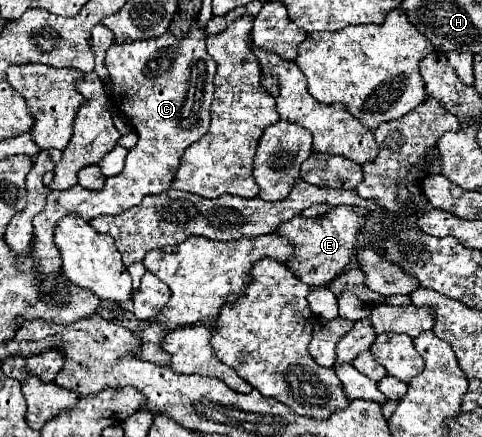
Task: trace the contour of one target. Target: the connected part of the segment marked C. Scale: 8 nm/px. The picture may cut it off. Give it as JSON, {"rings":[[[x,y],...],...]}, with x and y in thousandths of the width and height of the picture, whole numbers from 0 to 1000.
{"rings":[[[405,48],[405,62],[396,62],[396,80],[388,80],[388,89],[363,89],[359,80],[334,80],[330,89],[309,89],[309,94],[301,89],[301,94],[280,94],[280,98],[263,98],[263,103],[230,103],[230,108],[222,112],[222,121],[218,121],[218,153],[222,153],[226,176],[230,176],[230,195],[234,195],[230,222],[234,222],[234,231],[243,236],[243,254],[247,254],[247,263],[255,263],[263,277],[272,277],[272,291],[276,291],[276,300],[284,304],[288,323],[284,323],[284,332],[280,332],[276,341],[268,341],[268,355],[263,355],[263,364],[259,364],[259,387],[255,387],[243,405],[226,405],[226,410],[218,414],[214,432],[205,432],[205,437],[185,437],[185,432],[172,432],[168,423],[156,423],[156,428],[143,428],[143,432],[131,432],[131,437],[102,437],[93,478],[89,478],[85,487],[77,487],[73,501],[68,501],[68,519],[73,519],[73,565],[68,565],[68,584],[73,584],[77,616],[81,616],[85,625],[127,629],[127,584],[122,584],[114,556],[110,556],[114,510],[118,510],[127,497],[135,497],[139,487],[160,487],[160,492],[172,497],[176,506],[189,506],[193,497],[205,497],[205,492],[247,492],[247,487],[255,487],[259,478],[268,478],[268,474],[276,474],[276,469],[288,469],[301,446],[346,437],[346,432],[355,428],[355,414],[359,414],[359,405],[363,405],[363,396],[367,396],[367,382],[371,382],[371,368],[376,368],[384,341],[388,341],[396,327],[405,327],[409,318],[417,318],[417,314],[429,304],[429,291],[434,291],[434,245],[438,245],[438,231],[442,231],[442,176],[446,176],[450,149],[446,149],[446,140],[438,135],[438,126],[425,117],[421,71],[409,62],[409,48]]]}

